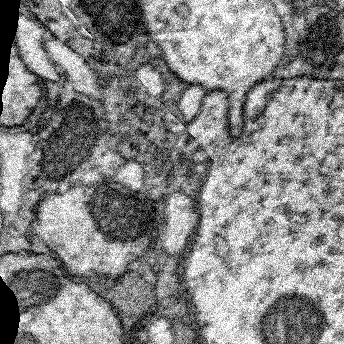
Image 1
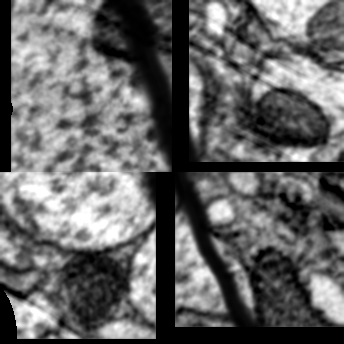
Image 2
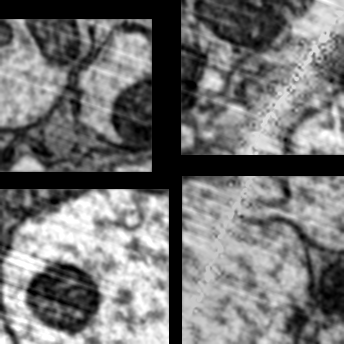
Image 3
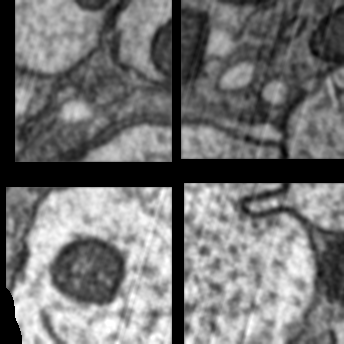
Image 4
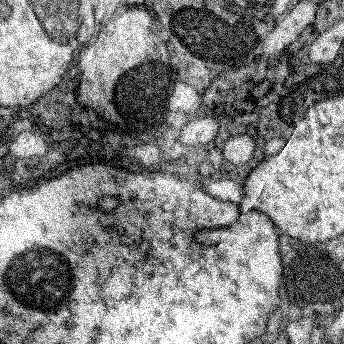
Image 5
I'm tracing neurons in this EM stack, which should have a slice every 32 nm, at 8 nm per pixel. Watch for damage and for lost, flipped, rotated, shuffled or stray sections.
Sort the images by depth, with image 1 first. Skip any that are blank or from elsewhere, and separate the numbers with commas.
1, 3, 5, 4, 2

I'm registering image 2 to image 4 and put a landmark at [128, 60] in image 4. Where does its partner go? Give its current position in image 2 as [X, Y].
[265, 66]

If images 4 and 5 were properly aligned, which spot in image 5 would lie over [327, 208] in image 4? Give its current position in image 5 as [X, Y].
[296, 215]

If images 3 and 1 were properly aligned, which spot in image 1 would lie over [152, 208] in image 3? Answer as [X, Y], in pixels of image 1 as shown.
[214, 230]

